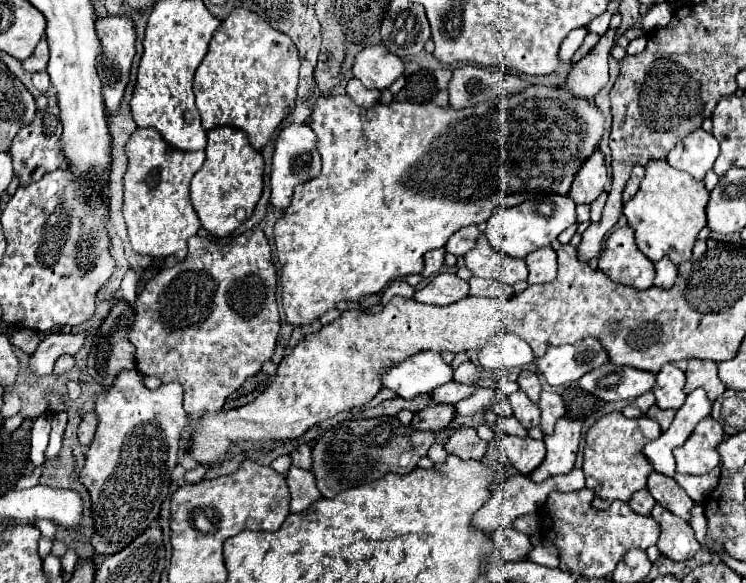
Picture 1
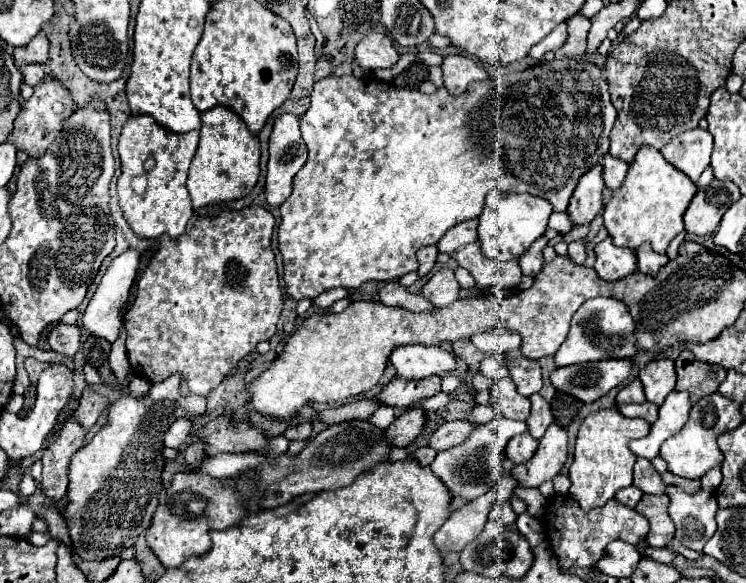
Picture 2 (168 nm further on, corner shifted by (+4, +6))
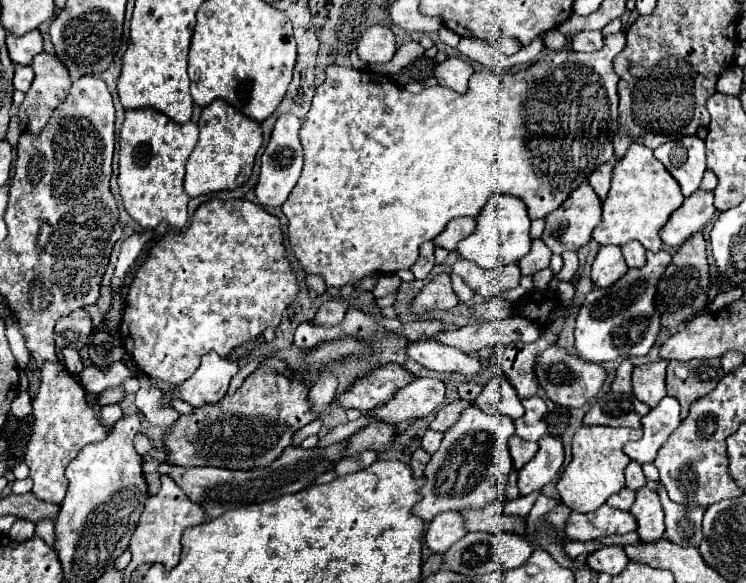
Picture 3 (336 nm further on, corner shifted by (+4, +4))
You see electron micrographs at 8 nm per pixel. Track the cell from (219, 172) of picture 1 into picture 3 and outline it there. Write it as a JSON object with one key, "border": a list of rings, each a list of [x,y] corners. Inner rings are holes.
{"border":[[[215,99],[211,105],[207,105],[199,119],[199,141],[187,159],[185,191],[189,197],[235,189],[241,171],[245,177],[251,175],[261,141],[261,125],[257,121],[249,119],[223,99]]]}

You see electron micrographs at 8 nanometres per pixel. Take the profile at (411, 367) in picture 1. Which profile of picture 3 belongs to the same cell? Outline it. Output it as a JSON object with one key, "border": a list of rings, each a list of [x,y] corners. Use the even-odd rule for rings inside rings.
{"border":[[[435,339],[415,341],[405,347],[407,357],[415,359],[427,369],[439,373],[461,373],[461,375],[475,375],[479,371],[479,359],[463,353],[457,347],[441,345]]]}

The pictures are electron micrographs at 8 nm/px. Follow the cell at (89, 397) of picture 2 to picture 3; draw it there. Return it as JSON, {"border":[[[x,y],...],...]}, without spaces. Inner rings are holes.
{"border":[[[113,387],[113,389],[107,389],[107,391],[103,391],[101,393],[101,397],[99,397],[99,403],[101,405],[109,405],[109,403],[121,403],[123,399],[125,399],[125,391],[123,391],[123,387]]]}

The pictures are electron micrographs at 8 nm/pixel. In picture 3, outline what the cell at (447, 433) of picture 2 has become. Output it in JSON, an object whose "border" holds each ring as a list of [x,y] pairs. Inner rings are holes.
{"border":[[[427,431],[425,433],[425,437],[423,437],[423,443],[421,443],[421,447],[423,447],[423,451],[427,451],[427,453],[435,453],[437,449],[439,449],[439,445],[441,445],[441,439],[443,439],[443,433],[439,433],[439,431]]]}

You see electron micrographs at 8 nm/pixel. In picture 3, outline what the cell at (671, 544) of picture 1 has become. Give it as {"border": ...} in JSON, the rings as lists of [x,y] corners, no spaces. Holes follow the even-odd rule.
{"border":[[[641,487],[637,491],[637,499],[629,509],[637,519],[637,535],[641,541],[655,541],[663,537],[665,523],[663,523],[663,507],[659,497],[649,487]]]}

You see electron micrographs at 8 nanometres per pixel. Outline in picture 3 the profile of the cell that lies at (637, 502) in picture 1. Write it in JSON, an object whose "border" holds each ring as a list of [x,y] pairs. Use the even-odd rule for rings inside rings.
{"border":[[[623,487],[619,493],[615,493],[615,495],[611,495],[611,497],[607,499],[607,505],[615,507],[615,509],[627,511],[627,509],[633,505],[633,501],[635,501],[635,491]]]}

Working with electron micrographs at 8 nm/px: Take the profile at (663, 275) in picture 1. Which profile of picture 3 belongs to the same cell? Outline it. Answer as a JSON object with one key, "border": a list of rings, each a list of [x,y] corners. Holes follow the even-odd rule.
{"border":[[[629,241],[629,243],[621,245],[621,253],[623,253],[623,259],[625,259],[627,267],[643,267],[643,263],[645,263],[645,247],[641,243]]]}

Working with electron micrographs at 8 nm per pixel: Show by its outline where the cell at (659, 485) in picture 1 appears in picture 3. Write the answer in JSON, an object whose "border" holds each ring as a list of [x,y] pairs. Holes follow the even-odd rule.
{"border":[[[629,463],[625,467],[625,487],[633,489],[633,491],[639,487],[645,487],[645,475],[643,475],[639,463]]]}

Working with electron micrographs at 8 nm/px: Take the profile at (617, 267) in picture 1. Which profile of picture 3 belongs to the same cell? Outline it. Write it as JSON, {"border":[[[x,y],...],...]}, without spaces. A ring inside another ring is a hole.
{"border":[[[603,245],[593,261],[591,279],[595,287],[607,287],[615,283],[623,271],[627,271],[627,265],[623,263],[623,257],[619,255],[619,247],[615,245]]]}

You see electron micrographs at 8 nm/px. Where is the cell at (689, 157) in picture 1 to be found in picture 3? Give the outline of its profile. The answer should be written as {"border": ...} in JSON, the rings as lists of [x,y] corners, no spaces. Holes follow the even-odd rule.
{"border":[[[697,135],[669,141],[655,149],[655,157],[665,165],[665,169],[679,183],[683,197],[689,197],[699,189],[705,165],[705,141]]]}

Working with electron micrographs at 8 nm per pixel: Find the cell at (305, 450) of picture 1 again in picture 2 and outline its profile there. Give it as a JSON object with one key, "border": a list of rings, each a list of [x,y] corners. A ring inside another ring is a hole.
{"border":[[[303,423],[299,427],[293,427],[293,429],[285,431],[285,437],[289,441],[305,441],[309,435],[311,435],[311,423]]]}

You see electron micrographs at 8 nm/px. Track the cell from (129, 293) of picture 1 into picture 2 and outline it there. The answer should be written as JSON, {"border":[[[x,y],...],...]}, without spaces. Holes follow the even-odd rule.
{"border":[[[121,327],[121,333],[117,337],[117,341],[111,345],[111,355],[109,355],[109,365],[113,369],[113,373],[117,375],[119,383],[125,383],[125,377],[129,375],[129,361],[127,361],[127,351],[125,351],[125,329]]]}

